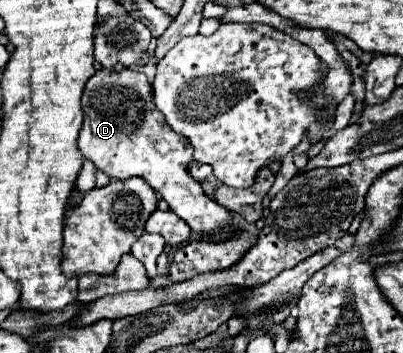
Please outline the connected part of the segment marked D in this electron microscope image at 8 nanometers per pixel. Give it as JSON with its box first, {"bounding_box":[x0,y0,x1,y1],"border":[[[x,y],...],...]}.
{"bounding_box":[79,69,231,233],"border":[[[101,69],[97,71],[85,85],[83,91],[83,129],[79,133],[79,149],[85,159],[93,161],[95,167],[103,173],[107,173],[113,179],[129,179],[129,177],[141,177],[153,191],[159,191],[163,199],[169,203],[171,211],[177,213],[195,233],[213,233],[221,227],[225,227],[231,221],[231,211],[223,209],[219,203],[211,201],[201,183],[197,183],[189,171],[187,165],[193,159],[193,149],[183,137],[175,135],[175,131],[165,123],[163,113],[155,107],[149,81],[143,73],[133,69]]]}

